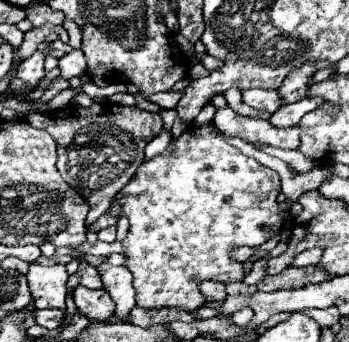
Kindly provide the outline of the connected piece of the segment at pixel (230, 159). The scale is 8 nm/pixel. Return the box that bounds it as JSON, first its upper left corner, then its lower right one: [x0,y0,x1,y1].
[88,124,283,310]

